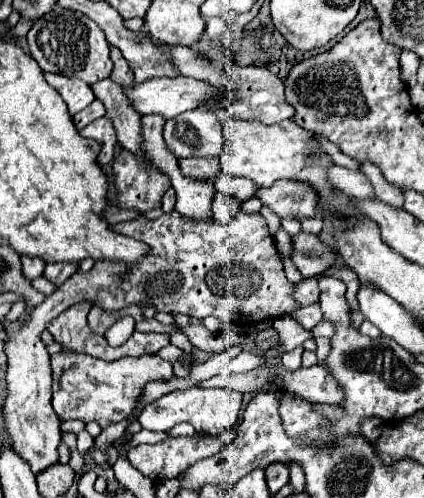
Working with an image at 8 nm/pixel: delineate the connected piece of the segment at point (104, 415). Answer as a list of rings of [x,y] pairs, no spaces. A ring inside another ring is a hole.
[[[61,352],[51,358],[53,368],[53,410],[61,420],[77,418],[83,422],[97,422],[101,428],[117,424],[131,416],[143,386],[151,380],[169,380],[173,376],[173,366],[159,358],[151,356],[127,356],[115,362],[97,360],[89,354]]]

